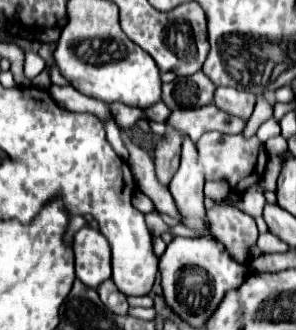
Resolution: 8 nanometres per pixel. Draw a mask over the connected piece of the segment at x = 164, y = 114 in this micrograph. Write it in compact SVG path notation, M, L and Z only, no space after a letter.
M158 102L158 104L154 104L152 108L148 108L146 114L148 114L154 122L166 122L168 116L170 116L170 108L168 108L164 102Z

